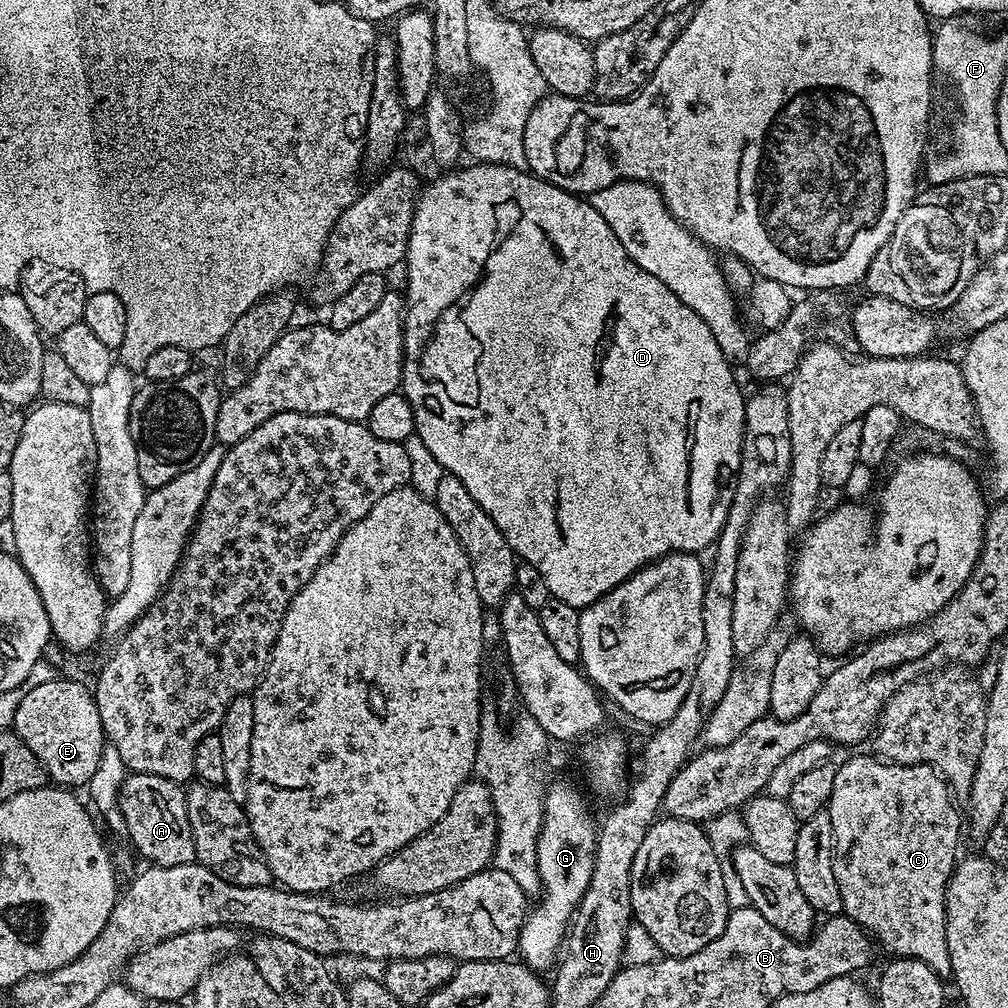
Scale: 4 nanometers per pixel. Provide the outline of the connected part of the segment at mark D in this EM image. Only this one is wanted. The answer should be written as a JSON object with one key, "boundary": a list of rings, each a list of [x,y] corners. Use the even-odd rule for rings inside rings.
{"boundary":[[[472,162],[472,163],[469,163],[469,165],[470,165],[470,166],[469,166],[469,168],[462,168],[462,167],[463,167],[463,166],[460,166],[460,167],[457,167],[457,168],[456,168],[456,169],[455,169],[455,170],[448,170],[448,171],[445,171],[445,172],[444,172],[444,173],[443,173],[443,175],[442,175],[442,176],[444,176],[444,177],[442,177],[442,178],[441,178],[441,180],[436,180],[436,181],[434,181],[434,182],[433,182],[433,184],[428,184],[428,183],[425,183],[425,184],[424,184],[424,185],[423,185],[423,188],[422,188],[422,191],[421,191],[421,193],[420,193],[420,195],[419,195],[419,197],[418,197],[418,199],[417,199],[417,201],[416,201],[416,209],[415,209],[415,210],[414,210],[414,218],[413,218],[413,219],[412,219],[412,225],[411,225],[411,226],[410,226],[410,238],[409,238],[409,239],[408,239],[408,254],[407,254],[407,257],[406,257],[406,265],[407,265],[407,264],[408,264],[408,292],[407,292],[407,291],[406,291],[406,303],[405,303],[405,305],[404,305],[404,310],[403,310],[403,313],[402,313],[402,315],[403,315],[403,317],[404,317],[404,365],[403,365],[403,366],[402,366],[402,378],[401,378],[401,379],[400,379],[400,383],[401,383],[401,385],[402,385],[402,394],[403,394],[403,396],[405,396],[405,397],[406,397],[406,399],[408,399],[408,401],[409,401],[409,402],[410,402],[410,410],[414,410],[414,426],[415,426],[415,427],[416,427],[416,431],[415,431],[415,433],[414,433],[414,435],[416,435],[416,436],[417,436],[417,437],[418,437],[418,438],[422,438],[422,443],[424,443],[424,445],[425,445],[425,446],[426,446],[426,447],[427,447],[427,448],[428,448],[428,449],[429,449],[429,450],[430,450],[430,454],[434,454],[434,458],[438,458],[438,462],[439,462],[439,463],[440,463],[440,464],[441,464],[441,465],[442,465],[442,467],[443,467],[443,468],[444,468],[444,471],[445,471],[445,473],[447,473],[447,475],[450,475],[450,476],[453,476],[453,477],[454,477],[454,478],[458,478],[458,482],[462,482],[462,486],[466,486],[466,490],[470,490],[470,494],[471,494],[471,496],[473,496],[473,497],[474,497],[474,502],[478,502],[478,506],[482,506],[482,510],[486,510],[486,514],[490,514],[490,518],[494,518],[494,526],[498,526],[498,530],[502,530],[502,538],[506,538],[506,542],[510,542],[510,546],[511,546],[511,547],[512,547],[512,549],[513,549],[513,550],[514,550],[514,551],[515,551],[515,552],[516,552],[516,555],[517,555],[517,557],[519,557],[519,559],[520,559],[520,560],[521,560],[521,561],[523,561],[523,563],[526,563],[526,564],[529,564],[529,565],[530,565],[530,566],[534,566],[534,570],[538,570],[538,574],[542,574],[542,579],[543,579],[543,580],[544,580],[544,581],[545,581],[545,582],[546,582],[546,586],[547,586],[547,587],[548,587],[548,594],[549,594],[549,597],[551,597],[551,599],[553,599],[553,600],[561,600],[561,601],[562,601],[562,602],[567,602],[567,604],[568,604],[568,605],[570,605],[570,606],[574,606],[574,607],[575,607],[575,608],[578,608],[578,609],[582,609],[582,608],[585,608],[585,607],[586,607],[586,606],[590,606],[590,605],[591,605],[591,604],[593,604],[593,603],[594,603],[594,602],[598,602],[598,598],[602,598],[602,597],[603,597],[603,596],[604,596],[604,595],[605,595],[605,594],[606,594],[606,593],[608,593],[608,592],[609,592],[609,591],[610,591],[610,590],[614,590],[614,586],[618,586],[618,585],[619,585],[619,584],[621,584],[621,583],[622,583],[622,582],[626,582],[626,578],[630,578],[630,577],[631,577],[631,576],[632,576],[632,575],[633,575],[633,574],[635,574],[635,572],[637,572],[637,571],[638,571],[638,570],[639,570],[639,568],[644,568],[644,567],[646,567],[646,565],[648,565],[648,564],[652,564],[652,563],[654,563],[654,562],[655,562],[655,561],[656,561],[656,560],[657,560],[657,558],[659,558],[659,557],[660,557],[660,556],[664,556],[664,555],[665,555],[665,554],[667,554],[667,553],[668,553],[668,552],[695,552],[695,553],[697,553],[697,554],[700,554],[700,553],[703,553],[703,551],[702,551],[702,550],[703,550],[703,548],[705,548],[705,550],[708,550],[708,549],[711,549],[711,548],[712,548],[712,547],[713,547],[713,545],[715,545],[715,542],[716,542],[716,539],[717,539],[717,538],[719,538],[719,536],[720,536],[720,531],[721,531],[721,530],[722,530],[722,526],[723,526],[723,525],[724,525],[724,523],[725,523],[725,522],[726,522],[726,514],[727,514],[727,513],[728,513],[728,511],[729,511],[729,510],[730,510],[730,506],[731,506],[731,505],[732,505],[732,490],[733,490],[733,487],[734,487],[734,485],[735,485],[735,483],[736,483],[736,473],[737,473],[737,472],[739,472],[739,471],[740,471],[740,451],[741,451],[741,450],[742,450],[742,442],[743,442],[743,441],[744,441],[744,401],[745,401],[745,399],[746,399],[746,396],[745,396],[745,393],[743,393],[743,394],[742,394],[742,393],[740,393],[740,384],[739,384],[739,382],[738,382],[738,381],[736,381],[736,376],[735,376],[735,374],[734,374],[734,373],[732,373],[732,371],[734,371],[734,368],[733,368],[733,365],[732,365],[732,364],[731,364],[731,363],[730,363],[730,362],[729,362],[729,361],[728,361],[728,359],[726,359],[726,357],[724,357],[724,355],[723,355],[723,354],[722,354],[722,350],[718,350],[718,342],[714,342],[714,334],[710,334],[710,326],[706,326],[706,322],[702,322],[702,318],[698,318],[698,314],[694,314],[694,310],[690,310],[690,306],[686,306],[686,302],[682,302],[682,298],[678,298],[678,294],[674,294],[674,290],[670,290],[670,286],[666,286],[666,282],[661,282],[661,280],[660,280],[660,279],[659,279],[659,278],[654,278],[654,274],[646,274],[646,270],[642,270],[642,266],[638,266],[638,262],[634,262],[634,261],[633,261],[633,260],[632,260],[632,259],[631,259],[631,258],[630,258],[630,254],[626,254],[626,250],[622,250],[622,242],[618,242],[618,238],[617,238],[617,236],[615,236],[615,235],[614,235],[614,230],[610,230],[610,226],[609,226],[609,225],[608,225],[608,224],[607,224],[607,222],[606,222],[606,218],[602,218],[602,214],[598,214],[598,210],[594,210],[594,206],[593,206],[593,205],[592,205],[592,204],[591,204],[591,202],[589,202],[589,201],[588,201],[588,200],[587,200],[587,199],[585,199],[585,197],[584,197],[584,196],[583,196],[583,195],[580,195],[580,194],[577,194],[577,193],[575,193],[575,192],[567,192],[567,191],[566,191],[566,190],[562,190],[562,189],[561,189],[561,188],[559,188],[559,187],[558,187],[558,186],[554,186],[554,185],[553,185],[553,184],[552,184],[552,183],[550,183],[550,181],[548,181],[548,180],[544,180],[544,179],[542,179],[542,178],[541,178],[541,176],[534,176],[534,175],[532,175],[532,173],[531,173],[531,171],[528,171],[528,170],[525,170],[525,169],[524,169],[524,168],[523,168],[523,167],[520,167],[520,166],[513,166],[513,165],[511,165],[511,164],[482,164],[482,163],[479,163],[479,162]]]}

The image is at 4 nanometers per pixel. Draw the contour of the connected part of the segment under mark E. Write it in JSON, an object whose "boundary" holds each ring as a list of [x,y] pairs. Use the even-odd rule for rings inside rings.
{"boundary":[[[53,678],[50,682],[42,682],[38,686],[27,689],[18,702],[18,710],[11,713],[10,728],[30,746],[30,751],[48,772],[48,779],[53,785],[63,786],[69,790],[80,790],[94,778],[94,770],[98,770],[98,762],[102,762],[102,754],[106,747],[102,718],[98,718],[98,706],[93,689],[76,680],[60,680]]]}

